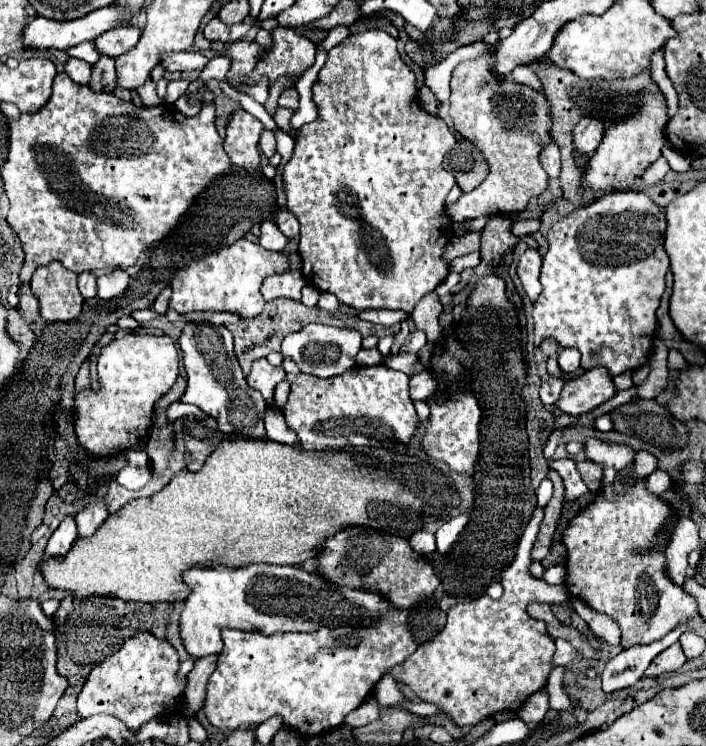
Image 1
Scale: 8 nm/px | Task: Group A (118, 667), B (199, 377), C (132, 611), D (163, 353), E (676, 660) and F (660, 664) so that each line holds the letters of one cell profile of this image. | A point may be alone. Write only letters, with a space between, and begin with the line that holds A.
A
B
C
D
E F

